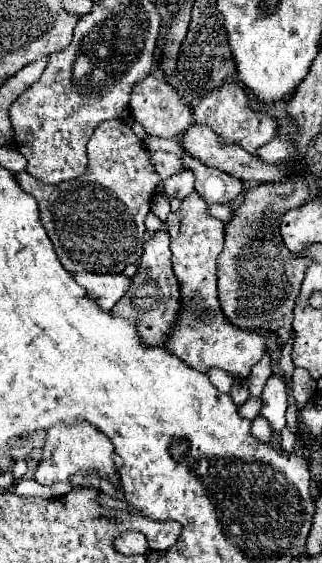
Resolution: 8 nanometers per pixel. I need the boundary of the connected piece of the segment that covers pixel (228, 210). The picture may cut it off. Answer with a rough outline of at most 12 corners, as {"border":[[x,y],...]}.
{"border":[[231,202],[213,204],[209,214],[227,224],[235,214]]}

